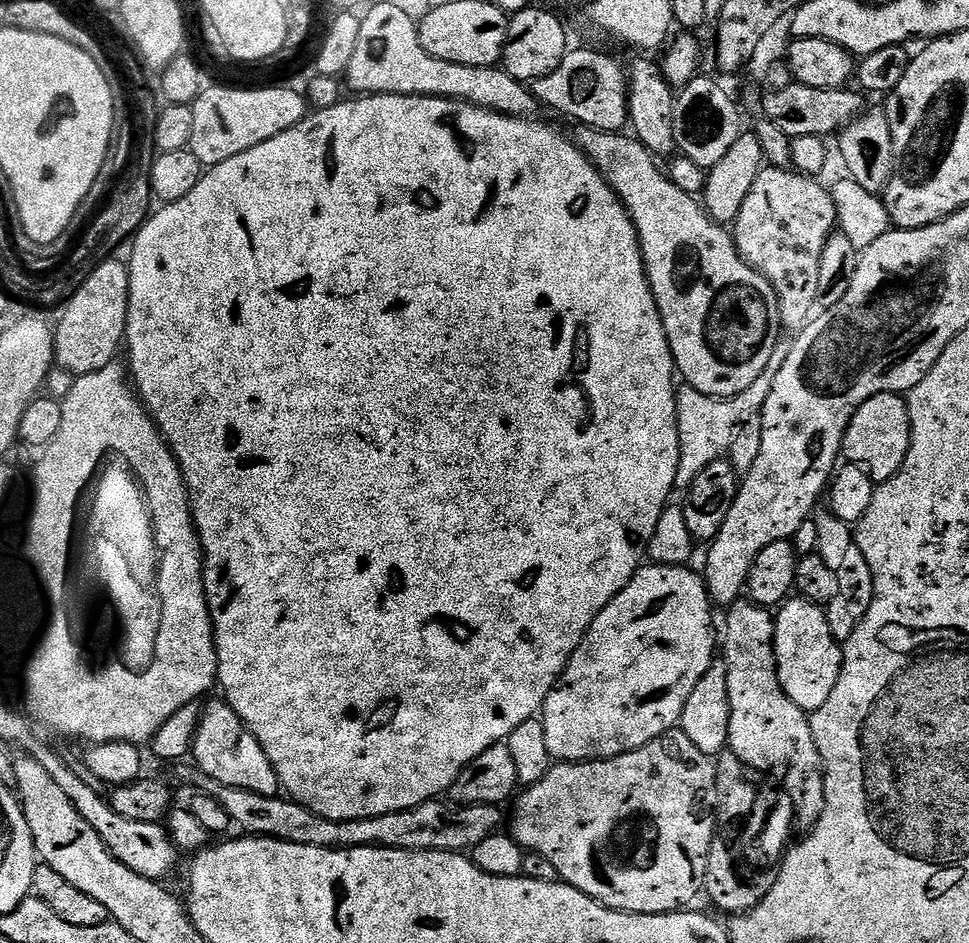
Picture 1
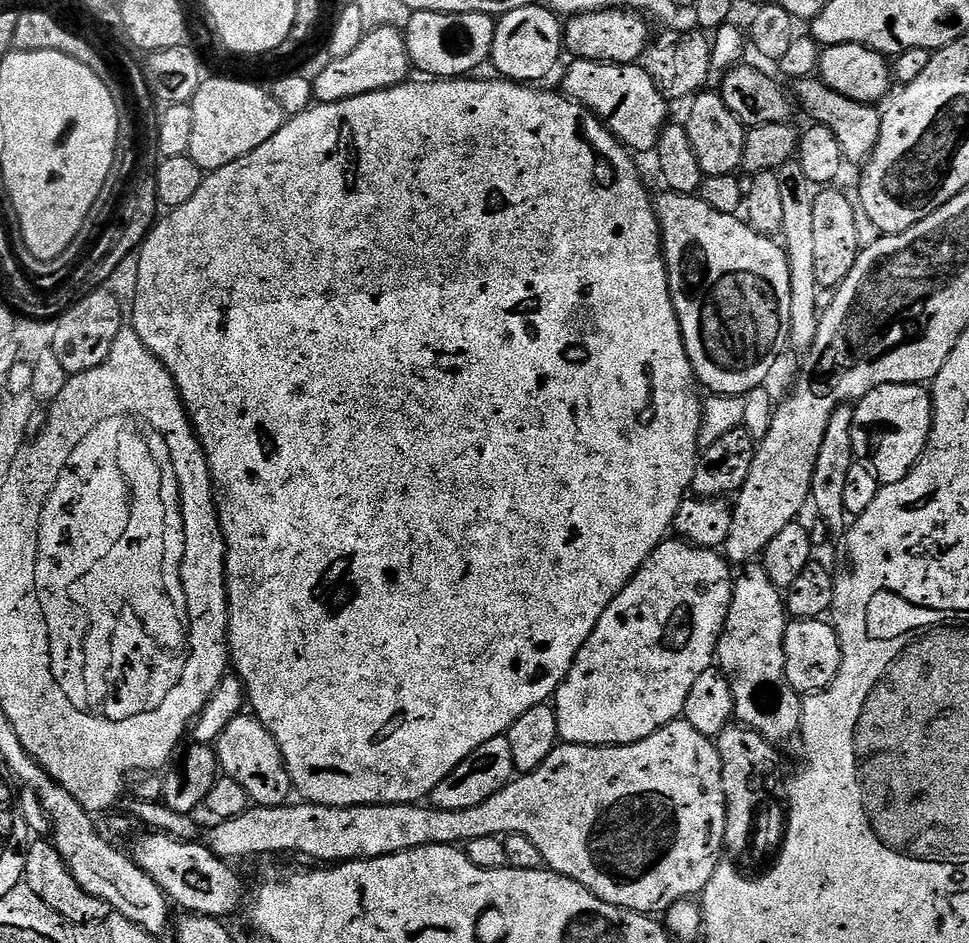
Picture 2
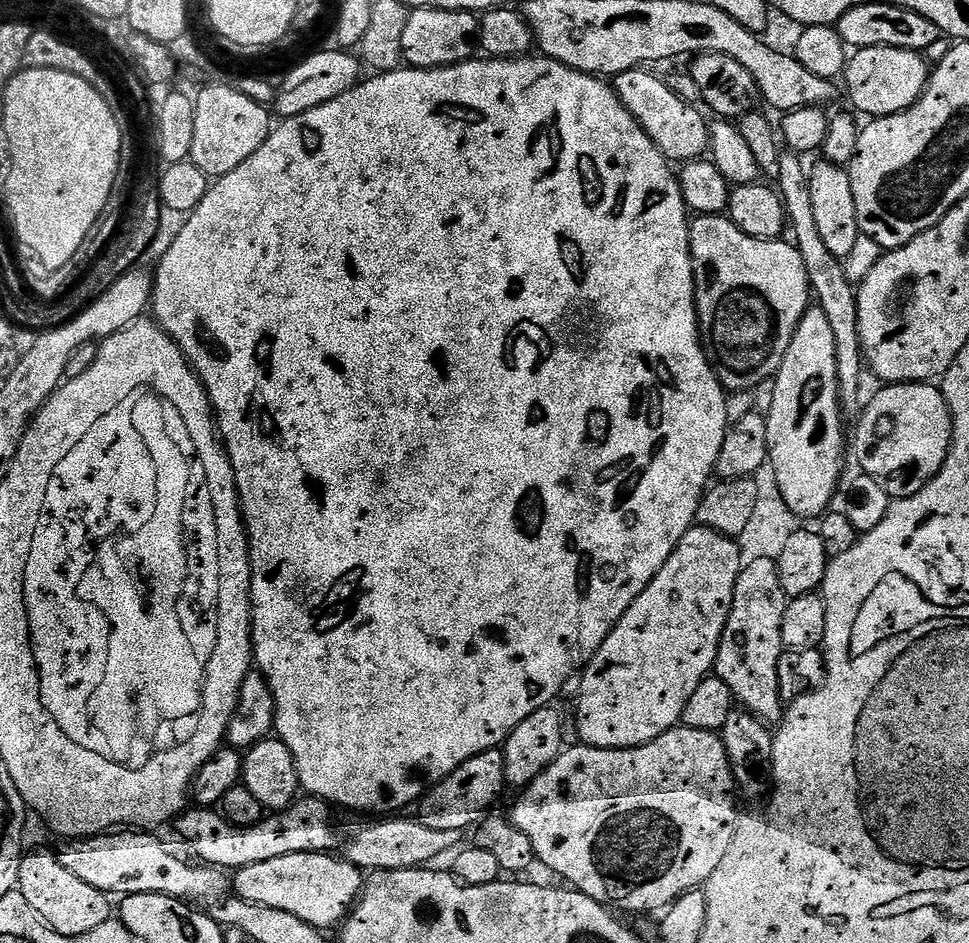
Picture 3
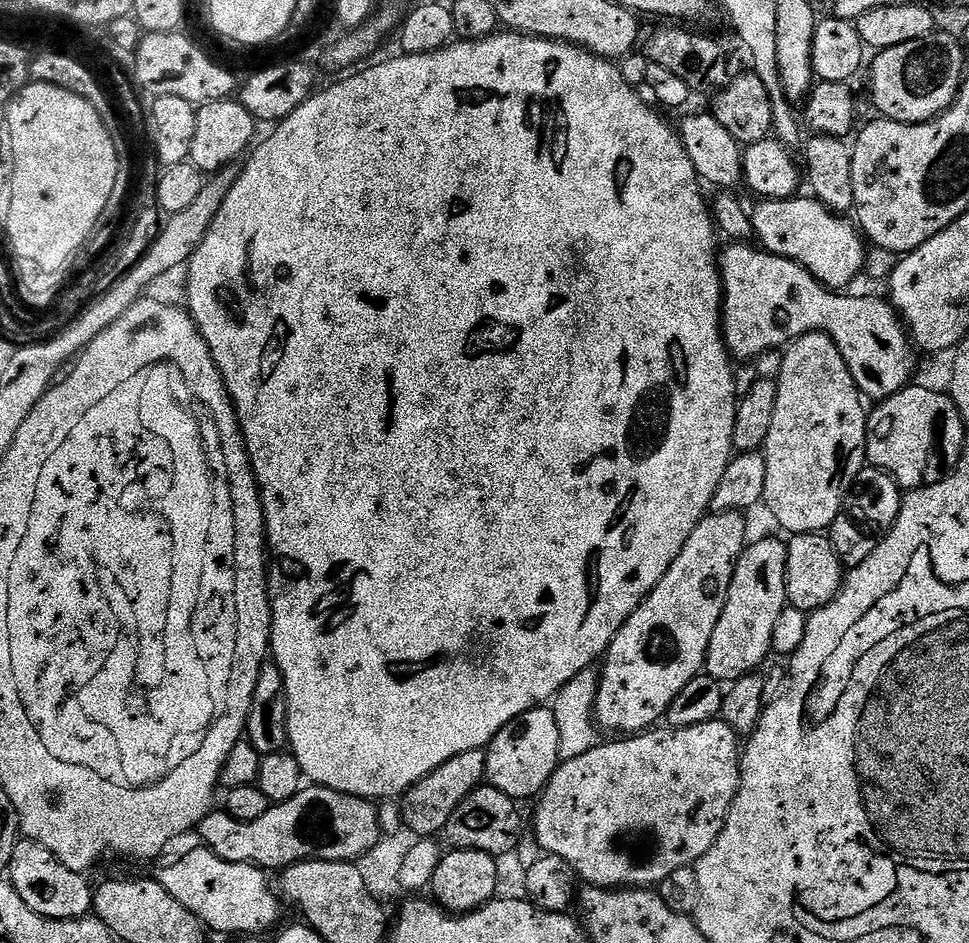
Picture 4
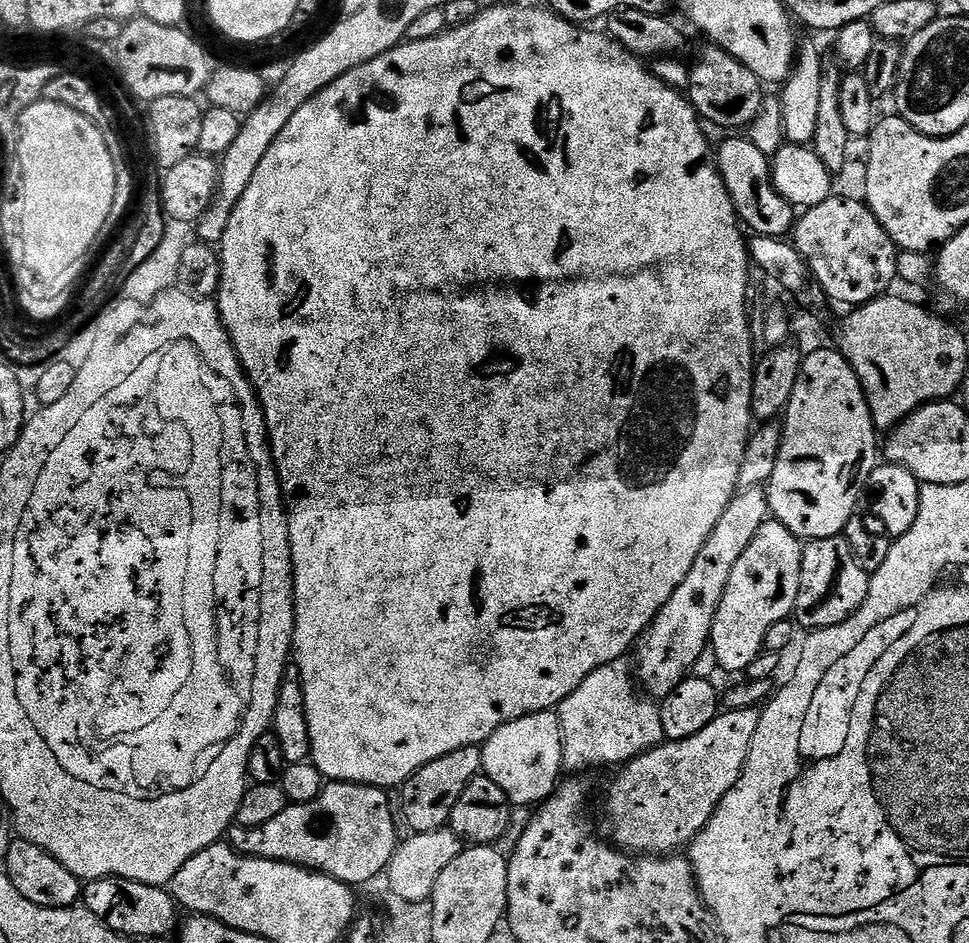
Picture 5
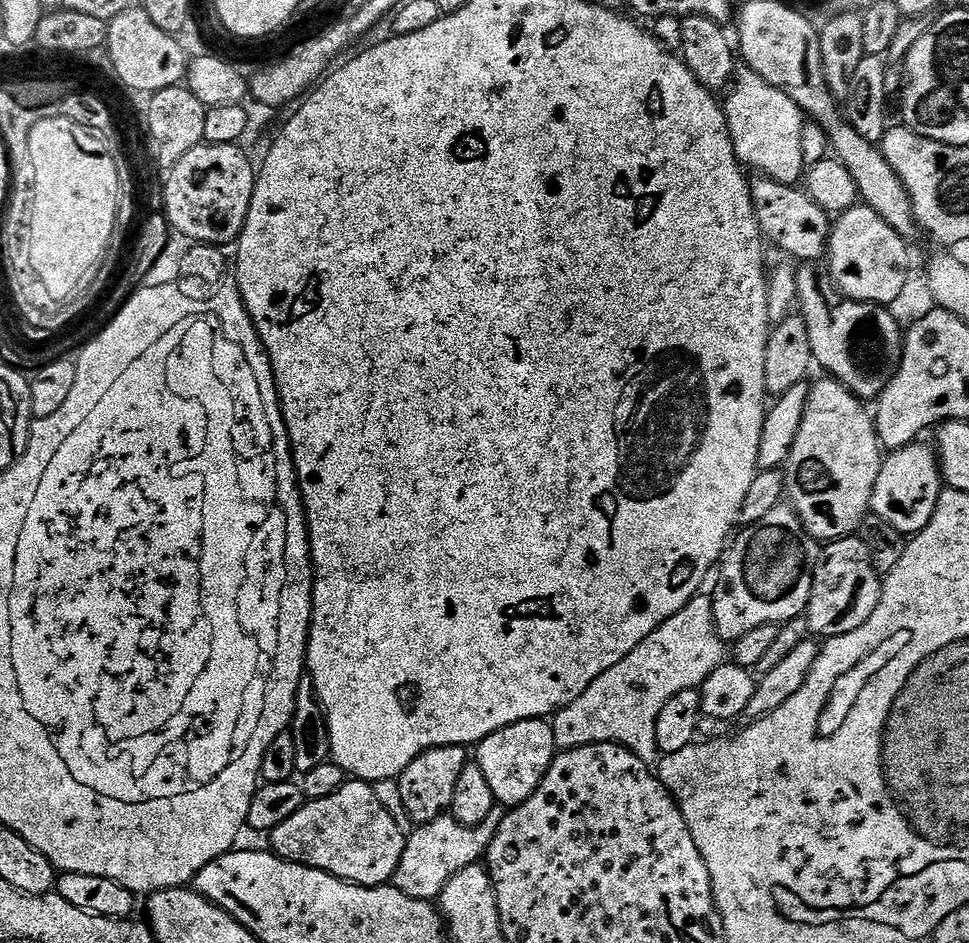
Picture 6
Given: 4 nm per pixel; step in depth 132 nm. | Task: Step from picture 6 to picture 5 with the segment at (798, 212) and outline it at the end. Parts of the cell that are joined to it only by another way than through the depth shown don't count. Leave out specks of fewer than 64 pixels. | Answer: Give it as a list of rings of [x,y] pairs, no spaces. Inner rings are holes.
[[[743,135],[729,136],[732,136],[729,140],[721,142],[720,149],[715,149],[714,159],[743,227],[753,228],[751,231],[758,236],[787,237],[794,228],[794,209],[790,202],[786,202],[786,198],[782,198],[782,194],[778,194],[774,186],[769,157]]]

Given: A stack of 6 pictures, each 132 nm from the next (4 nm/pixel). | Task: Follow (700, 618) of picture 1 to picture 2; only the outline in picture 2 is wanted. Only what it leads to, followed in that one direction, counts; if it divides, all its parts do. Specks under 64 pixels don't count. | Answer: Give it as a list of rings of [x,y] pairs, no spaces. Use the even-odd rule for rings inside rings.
[[[665,538],[646,558],[646,562],[638,570],[638,574],[606,606],[606,614],[598,618],[598,626],[594,626],[594,634],[586,638],[582,650],[578,650],[578,658],[574,658],[574,666],[570,666],[570,674],[560,684],[554,697],[556,709],[556,721],[558,722],[558,737],[565,744],[581,744],[582,746],[594,746],[595,748],[611,748],[618,744],[633,744],[639,740],[650,738],[662,726],[666,726],[671,720],[679,720],[684,715],[686,697],[690,695],[690,689],[694,681],[701,674],[706,674],[708,668],[713,667],[716,660],[716,647],[720,636],[726,626],[726,614],[730,614],[730,602],[732,601],[732,585],[734,583],[734,568],[719,551],[710,548],[696,548],[692,544],[685,544],[679,538]]]

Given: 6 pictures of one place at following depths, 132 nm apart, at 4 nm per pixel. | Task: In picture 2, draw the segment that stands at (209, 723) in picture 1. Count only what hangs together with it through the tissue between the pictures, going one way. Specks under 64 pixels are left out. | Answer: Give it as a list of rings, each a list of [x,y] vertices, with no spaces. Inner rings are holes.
[[[241,714],[234,718],[234,722],[230,722],[226,730],[222,730],[214,747],[221,773],[234,778],[234,782],[238,782],[242,790],[246,790],[253,805],[262,808],[283,808],[293,799],[292,779],[284,765],[282,750],[270,730],[266,730],[266,726],[262,726],[262,722],[257,720],[255,715]]]

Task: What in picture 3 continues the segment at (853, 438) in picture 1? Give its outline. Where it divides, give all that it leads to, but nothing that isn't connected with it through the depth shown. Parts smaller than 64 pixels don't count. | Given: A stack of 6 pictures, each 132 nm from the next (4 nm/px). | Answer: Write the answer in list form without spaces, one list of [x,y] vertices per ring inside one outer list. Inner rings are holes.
[[[932,382],[890,384],[881,389],[881,392],[873,394],[869,404],[867,401],[863,405],[855,421],[856,460],[860,463],[859,471],[877,480],[893,500],[910,498],[926,487],[946,462],[952,445],[952,411],[948,409],[943,391]]]

